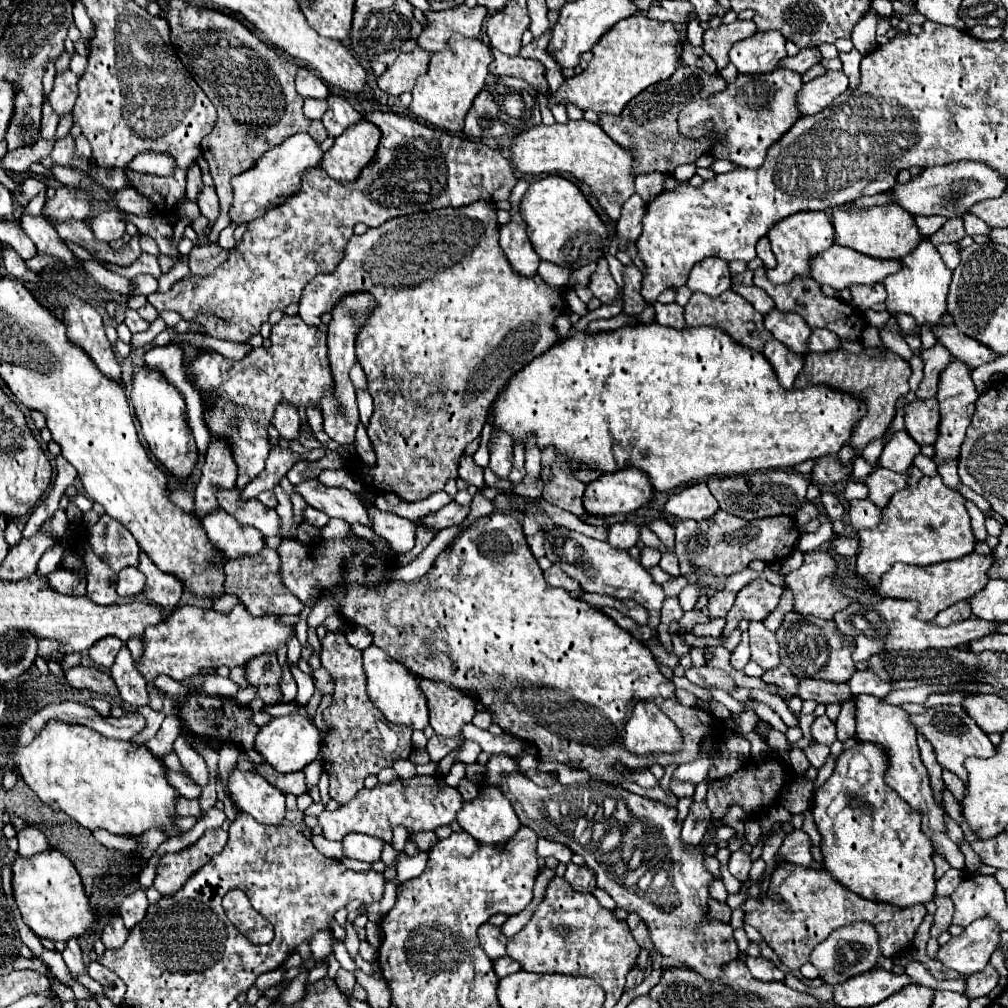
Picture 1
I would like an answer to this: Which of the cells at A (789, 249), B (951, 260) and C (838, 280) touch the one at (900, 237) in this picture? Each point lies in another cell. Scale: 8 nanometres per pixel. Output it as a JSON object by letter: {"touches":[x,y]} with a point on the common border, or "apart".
{"A":{"touches":[831,226]},"B":"apart","C":{"touches":[865,254]}}

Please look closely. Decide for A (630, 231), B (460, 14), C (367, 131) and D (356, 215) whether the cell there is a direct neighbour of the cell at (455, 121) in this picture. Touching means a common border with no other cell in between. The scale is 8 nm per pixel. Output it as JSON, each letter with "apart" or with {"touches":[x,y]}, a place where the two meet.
{"A":"apart","B":{"touches":[449,39]},"C":"apart","D":{"touches":[432,126]}}

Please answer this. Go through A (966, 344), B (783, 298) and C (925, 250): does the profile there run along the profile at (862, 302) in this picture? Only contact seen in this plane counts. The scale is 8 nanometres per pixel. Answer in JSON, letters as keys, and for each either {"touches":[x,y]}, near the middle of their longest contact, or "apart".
{"A":"apart","B":{"touches":[856,308]},"C":{"touches":[885,290]}}

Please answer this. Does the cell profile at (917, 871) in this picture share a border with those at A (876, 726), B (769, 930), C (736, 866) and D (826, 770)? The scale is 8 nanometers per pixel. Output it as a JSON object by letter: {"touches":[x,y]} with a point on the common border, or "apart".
{"A":{"touches":[898,794]},"B":{"touches":[866,898]},"C":"apart","D":{"touches":[828,778]}}

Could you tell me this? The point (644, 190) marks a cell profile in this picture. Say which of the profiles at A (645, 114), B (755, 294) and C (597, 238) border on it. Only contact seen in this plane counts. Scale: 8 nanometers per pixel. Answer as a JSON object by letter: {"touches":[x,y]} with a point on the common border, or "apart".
{"A":{"touches":[652,172]},"B":"apart","C":"apart"}

